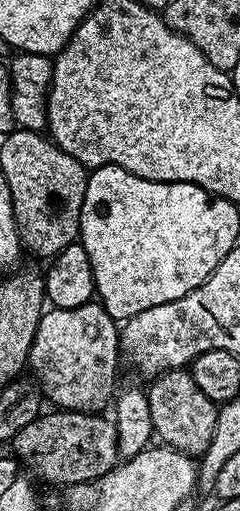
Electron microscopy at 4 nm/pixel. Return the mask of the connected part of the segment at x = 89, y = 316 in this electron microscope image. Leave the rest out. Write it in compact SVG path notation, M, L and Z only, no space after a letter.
M92 301L77 309L61 309L51 307L44 310L39 318L39 324L33 337L31 352L27 355L29 371L32 371L34 382L41 388L42 394L52 399L54 406L59 409L99 413L103 406L112 402L116 394L115 370L121 364L119 350L119 332L116 320L103 308L102 303Z

